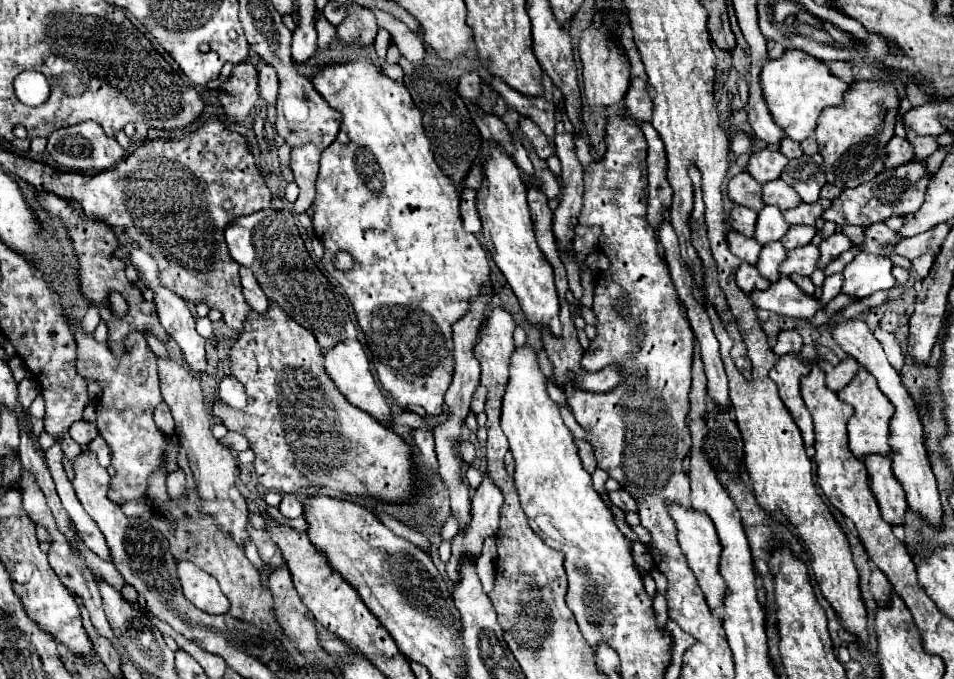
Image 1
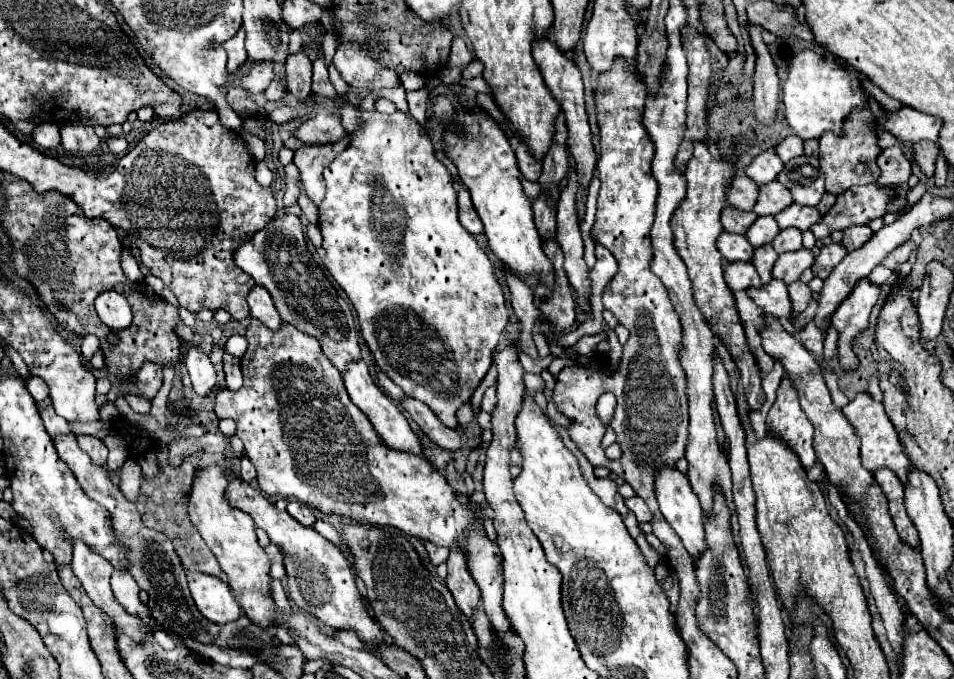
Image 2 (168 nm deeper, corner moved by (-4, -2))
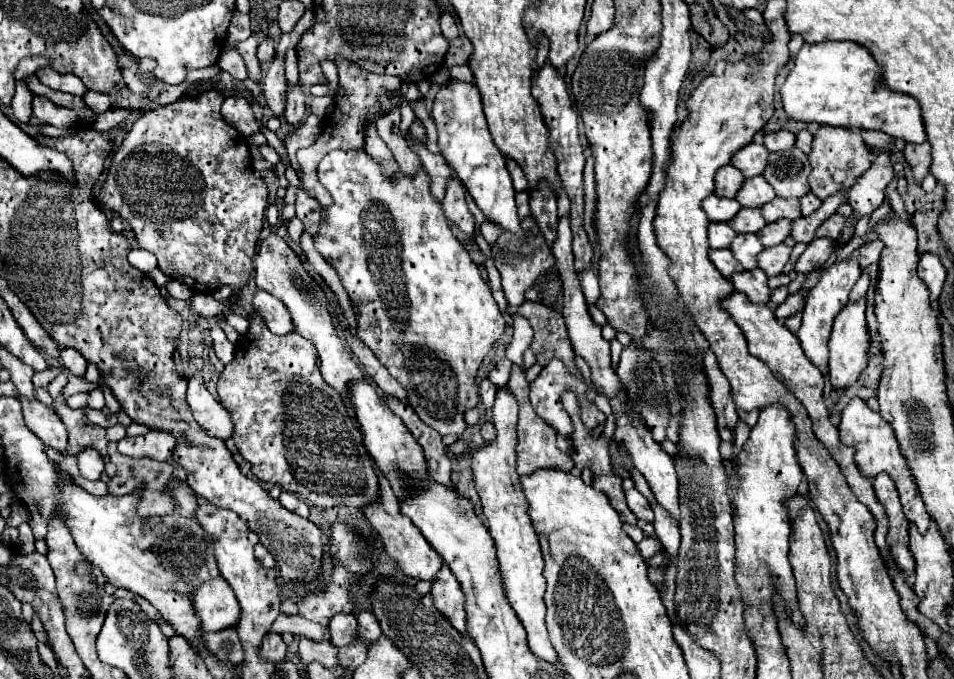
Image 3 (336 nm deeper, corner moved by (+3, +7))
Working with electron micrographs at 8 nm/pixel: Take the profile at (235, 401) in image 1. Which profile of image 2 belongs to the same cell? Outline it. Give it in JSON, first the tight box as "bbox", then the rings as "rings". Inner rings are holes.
{"bbox":[224,364,244,392],"rings":[[[226,364],[224,366],[224,374],[226,374],[226,388],[228,390],[232,390],[232,392],[236,392],[236,390],[240,390],[242,388],[242,384],[244,384],[244,380],[242,380],[242,372],[240,372],[240,366],[230,366],[230,364]]]}

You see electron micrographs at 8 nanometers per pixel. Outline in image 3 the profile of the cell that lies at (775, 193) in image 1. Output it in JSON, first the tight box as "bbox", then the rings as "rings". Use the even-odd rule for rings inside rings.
{"bbox":[735,175,775,207],"rings":[[[763,175],[745,179],[745,183],[741,185],[741,191],[735,195],[735,199],[741,203],[741,207],[745,205],[765,205],[775,197],[773,187],[769,187],[769,183],[763,179]]]}

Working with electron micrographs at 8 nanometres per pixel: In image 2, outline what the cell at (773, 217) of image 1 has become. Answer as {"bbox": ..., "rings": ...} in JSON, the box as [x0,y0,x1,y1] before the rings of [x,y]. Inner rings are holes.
{"bbox":[746,216,780,248],"rings":[[[762,216],[748,228],[746,238],[754,248],[758,248],[758,246],[770,244],[778,232],[780,232],[780,226],[776,224],[776,218],[774,216]]]}

